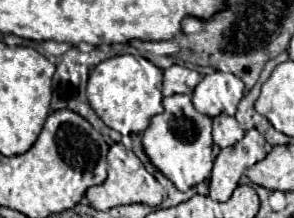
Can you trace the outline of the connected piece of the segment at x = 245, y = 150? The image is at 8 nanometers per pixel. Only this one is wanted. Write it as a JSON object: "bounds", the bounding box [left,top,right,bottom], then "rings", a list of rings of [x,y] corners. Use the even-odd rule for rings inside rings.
{"bounds":[210,130,266,202],"rings":[[[248,130],[238,144],[222,148],[214,160],[210,176],[210,198],[216,202],[226,202],[236,190],[244,170],[264,160],[266,154],[266,140],[258,130]]]}

